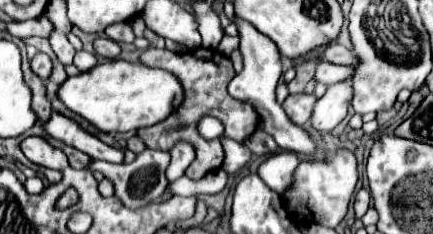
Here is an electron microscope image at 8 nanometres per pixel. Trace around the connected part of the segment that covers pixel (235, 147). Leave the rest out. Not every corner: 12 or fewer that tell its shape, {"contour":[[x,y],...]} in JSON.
{"contour":[[222,138],[222,168],[237,173],[251,159],[244,143]]}

